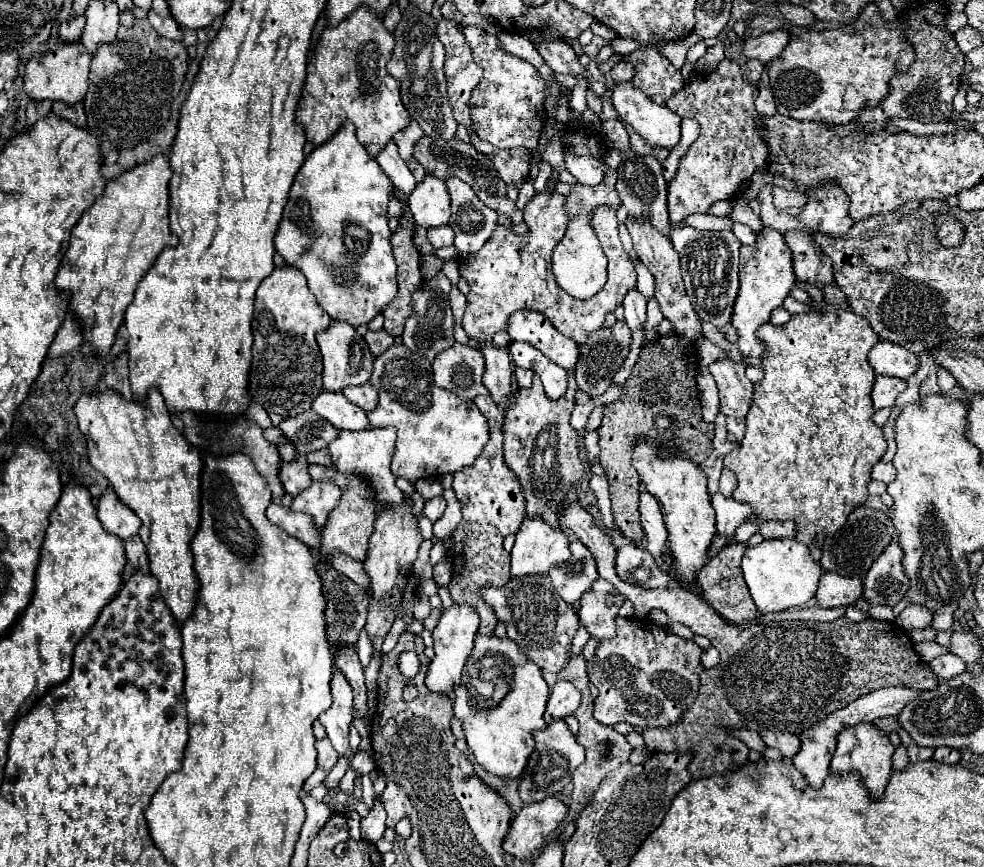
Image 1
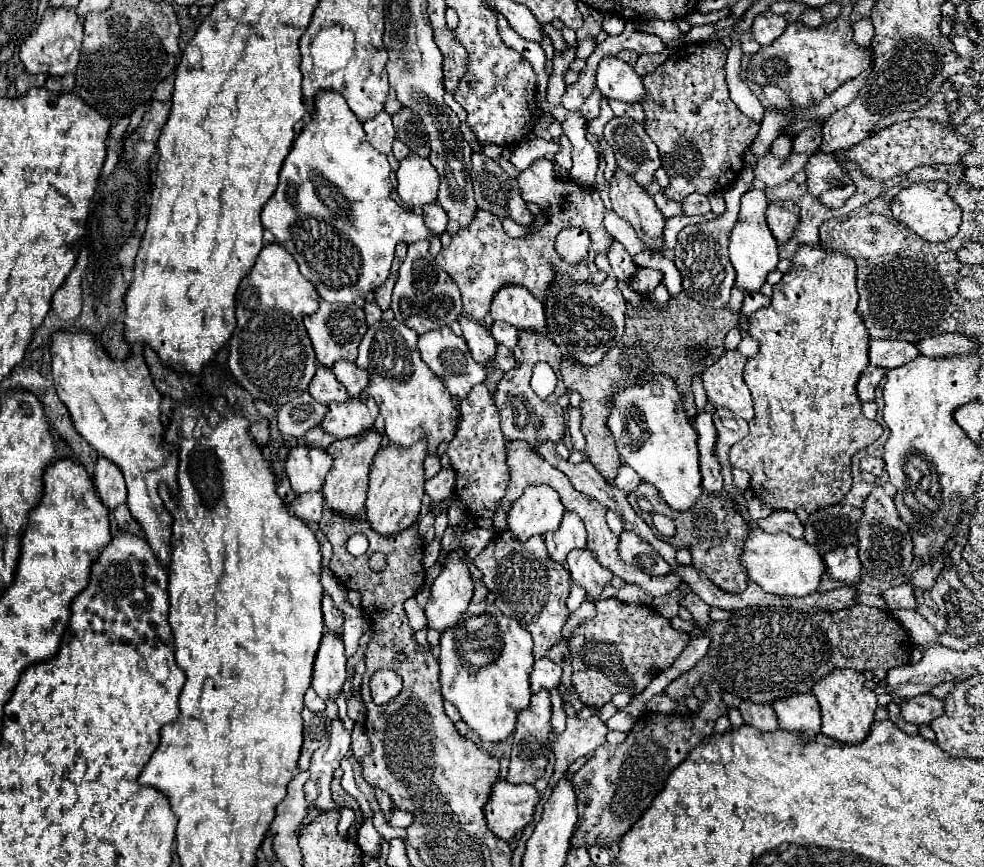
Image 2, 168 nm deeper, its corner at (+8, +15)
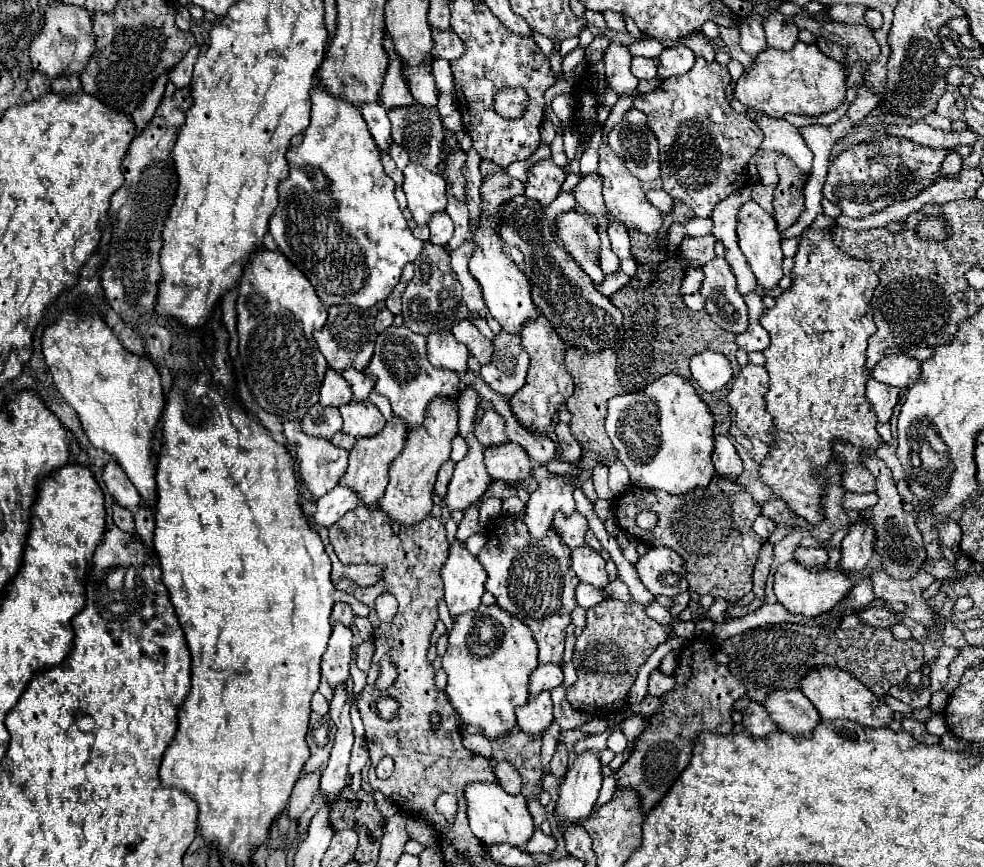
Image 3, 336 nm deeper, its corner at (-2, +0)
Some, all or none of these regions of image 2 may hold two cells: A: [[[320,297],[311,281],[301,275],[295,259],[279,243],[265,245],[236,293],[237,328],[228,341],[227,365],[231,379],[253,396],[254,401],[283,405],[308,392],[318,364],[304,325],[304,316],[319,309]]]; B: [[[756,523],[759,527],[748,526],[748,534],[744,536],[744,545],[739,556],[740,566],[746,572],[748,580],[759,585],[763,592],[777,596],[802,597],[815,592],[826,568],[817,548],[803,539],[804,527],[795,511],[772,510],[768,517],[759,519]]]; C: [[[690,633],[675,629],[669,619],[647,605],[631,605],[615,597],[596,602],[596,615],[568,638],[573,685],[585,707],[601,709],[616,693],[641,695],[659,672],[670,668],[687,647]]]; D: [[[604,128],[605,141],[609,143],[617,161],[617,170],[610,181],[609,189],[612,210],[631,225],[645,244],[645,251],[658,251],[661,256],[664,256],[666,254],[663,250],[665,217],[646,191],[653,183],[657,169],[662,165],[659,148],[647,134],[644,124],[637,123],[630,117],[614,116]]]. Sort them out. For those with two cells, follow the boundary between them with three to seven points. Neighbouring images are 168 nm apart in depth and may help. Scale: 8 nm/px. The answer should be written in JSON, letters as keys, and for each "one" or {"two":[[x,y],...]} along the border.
{"A":"one","B":{"two":[[759,527],[768,532],[783,530],[792,536],[802,538]]},"C":"one","D":{"two":[[617,168],[624,171],[645,190]]}}

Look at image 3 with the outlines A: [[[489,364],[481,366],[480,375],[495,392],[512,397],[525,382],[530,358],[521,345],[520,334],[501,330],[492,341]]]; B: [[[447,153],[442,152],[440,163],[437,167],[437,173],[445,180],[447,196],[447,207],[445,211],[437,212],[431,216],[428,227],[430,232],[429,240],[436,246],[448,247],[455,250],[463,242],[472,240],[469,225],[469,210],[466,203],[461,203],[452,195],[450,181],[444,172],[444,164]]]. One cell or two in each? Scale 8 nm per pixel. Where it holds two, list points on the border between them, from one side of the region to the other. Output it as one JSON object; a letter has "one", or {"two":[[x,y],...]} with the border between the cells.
{"A":"one","B":{"two":[[446,211],[453,222],[453,232],[446,243],[447,246]]}}

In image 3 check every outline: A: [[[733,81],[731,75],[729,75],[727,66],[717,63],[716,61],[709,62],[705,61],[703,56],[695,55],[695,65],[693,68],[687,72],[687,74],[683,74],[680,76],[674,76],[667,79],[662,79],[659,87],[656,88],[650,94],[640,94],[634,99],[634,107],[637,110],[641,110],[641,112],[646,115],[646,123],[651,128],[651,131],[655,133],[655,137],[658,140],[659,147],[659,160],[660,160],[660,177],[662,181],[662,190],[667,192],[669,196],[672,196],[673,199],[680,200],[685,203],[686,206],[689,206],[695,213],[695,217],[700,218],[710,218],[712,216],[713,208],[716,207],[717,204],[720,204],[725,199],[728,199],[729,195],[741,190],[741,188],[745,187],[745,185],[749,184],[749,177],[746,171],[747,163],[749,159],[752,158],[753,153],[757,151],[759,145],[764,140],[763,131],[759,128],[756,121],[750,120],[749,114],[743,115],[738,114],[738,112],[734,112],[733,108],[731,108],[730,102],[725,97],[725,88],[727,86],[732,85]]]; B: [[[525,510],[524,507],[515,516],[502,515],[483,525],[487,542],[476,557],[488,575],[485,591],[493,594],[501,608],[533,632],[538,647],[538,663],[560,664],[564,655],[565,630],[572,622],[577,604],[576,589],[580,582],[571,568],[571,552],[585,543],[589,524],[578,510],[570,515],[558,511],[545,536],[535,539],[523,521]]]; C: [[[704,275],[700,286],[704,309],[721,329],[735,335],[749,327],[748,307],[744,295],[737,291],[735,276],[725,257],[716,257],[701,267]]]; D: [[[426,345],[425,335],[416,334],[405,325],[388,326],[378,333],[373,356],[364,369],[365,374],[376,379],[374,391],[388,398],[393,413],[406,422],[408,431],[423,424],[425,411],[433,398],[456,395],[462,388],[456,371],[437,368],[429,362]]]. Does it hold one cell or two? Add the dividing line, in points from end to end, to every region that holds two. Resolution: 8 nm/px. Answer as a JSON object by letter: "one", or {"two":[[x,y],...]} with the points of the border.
{"A":"one","B":{"two":[[552,524],[562,541],[571,551]]},"C":"one","D":"one"}

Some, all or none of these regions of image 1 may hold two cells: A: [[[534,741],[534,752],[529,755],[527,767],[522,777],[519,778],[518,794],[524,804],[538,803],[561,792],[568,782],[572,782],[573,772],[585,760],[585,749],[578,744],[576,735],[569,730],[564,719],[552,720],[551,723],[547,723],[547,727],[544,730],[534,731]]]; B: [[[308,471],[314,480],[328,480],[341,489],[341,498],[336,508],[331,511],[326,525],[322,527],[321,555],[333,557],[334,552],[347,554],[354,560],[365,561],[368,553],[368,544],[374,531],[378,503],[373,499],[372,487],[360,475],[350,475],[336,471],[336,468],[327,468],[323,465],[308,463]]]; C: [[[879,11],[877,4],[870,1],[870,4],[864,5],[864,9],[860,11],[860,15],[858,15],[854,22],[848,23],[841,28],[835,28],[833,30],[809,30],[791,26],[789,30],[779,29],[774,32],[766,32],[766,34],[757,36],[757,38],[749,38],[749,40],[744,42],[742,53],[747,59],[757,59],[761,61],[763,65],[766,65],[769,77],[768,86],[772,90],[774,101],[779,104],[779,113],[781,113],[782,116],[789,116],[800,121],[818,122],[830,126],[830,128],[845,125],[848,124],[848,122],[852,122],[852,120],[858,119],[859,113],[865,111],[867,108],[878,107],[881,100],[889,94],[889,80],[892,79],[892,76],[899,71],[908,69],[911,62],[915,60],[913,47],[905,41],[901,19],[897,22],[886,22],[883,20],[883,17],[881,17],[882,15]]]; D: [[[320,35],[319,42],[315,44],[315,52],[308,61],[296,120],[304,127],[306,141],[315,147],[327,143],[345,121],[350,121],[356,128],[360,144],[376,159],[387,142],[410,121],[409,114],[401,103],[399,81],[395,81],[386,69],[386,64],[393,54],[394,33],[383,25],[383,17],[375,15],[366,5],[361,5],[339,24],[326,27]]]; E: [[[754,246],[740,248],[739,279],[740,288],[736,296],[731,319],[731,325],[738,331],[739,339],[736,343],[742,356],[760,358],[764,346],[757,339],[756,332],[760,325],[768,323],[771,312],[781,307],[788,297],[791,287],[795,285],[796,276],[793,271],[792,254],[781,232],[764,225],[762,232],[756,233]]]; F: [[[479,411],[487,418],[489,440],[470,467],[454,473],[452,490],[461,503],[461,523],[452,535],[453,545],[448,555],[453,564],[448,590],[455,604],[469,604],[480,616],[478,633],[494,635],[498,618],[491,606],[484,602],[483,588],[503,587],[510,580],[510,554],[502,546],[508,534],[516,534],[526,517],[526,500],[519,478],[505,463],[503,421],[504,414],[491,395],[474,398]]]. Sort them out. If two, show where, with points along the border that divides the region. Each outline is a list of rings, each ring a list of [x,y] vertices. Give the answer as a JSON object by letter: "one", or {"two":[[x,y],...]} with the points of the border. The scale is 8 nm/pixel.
{"A":"one","B":"one","C":{"two":[[788,30],[789,41],[783,51],[765,64]]},"D":"one","E":"one","F":"one"}

